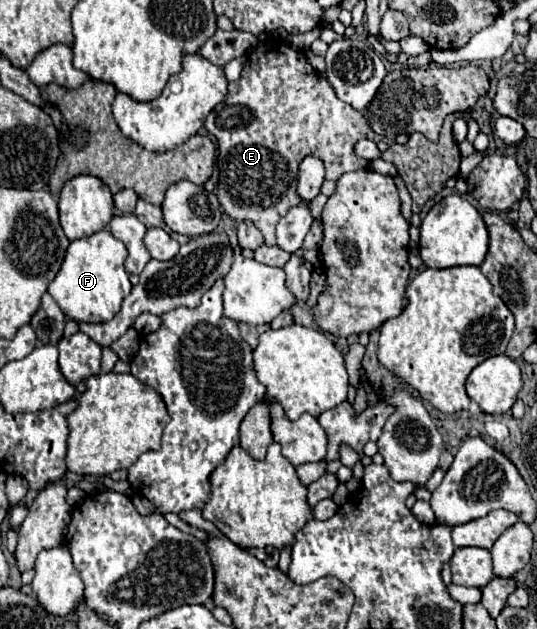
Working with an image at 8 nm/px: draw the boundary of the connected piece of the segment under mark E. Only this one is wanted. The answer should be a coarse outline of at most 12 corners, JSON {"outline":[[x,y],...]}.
{"outline":[[286,42],[248,54],[204,122],[216,196],[266,244],[304,158],[338,180],[366,118]]}

